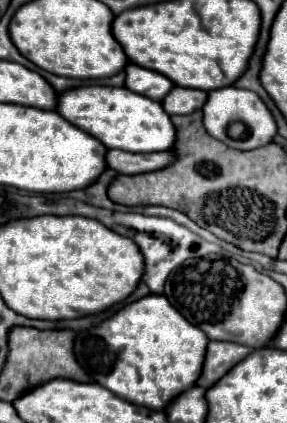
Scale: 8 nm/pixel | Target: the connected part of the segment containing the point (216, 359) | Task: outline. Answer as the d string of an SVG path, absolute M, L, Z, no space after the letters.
M210 342L208 344L208 352L206 352L206 362L204 362L204 370L202 376L198 380L198 386L202 388L210 388L214 386L230 368L234 368L240 360L244 360L248 354L252 352L252 348L242 346L242 344L234 344L234 342Z

